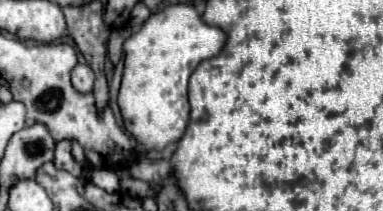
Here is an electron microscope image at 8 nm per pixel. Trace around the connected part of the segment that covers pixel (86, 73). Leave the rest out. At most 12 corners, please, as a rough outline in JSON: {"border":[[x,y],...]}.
{"border":[[87,64],[71,72],[73,88],[81,94],[93,90],[95,74]]}

